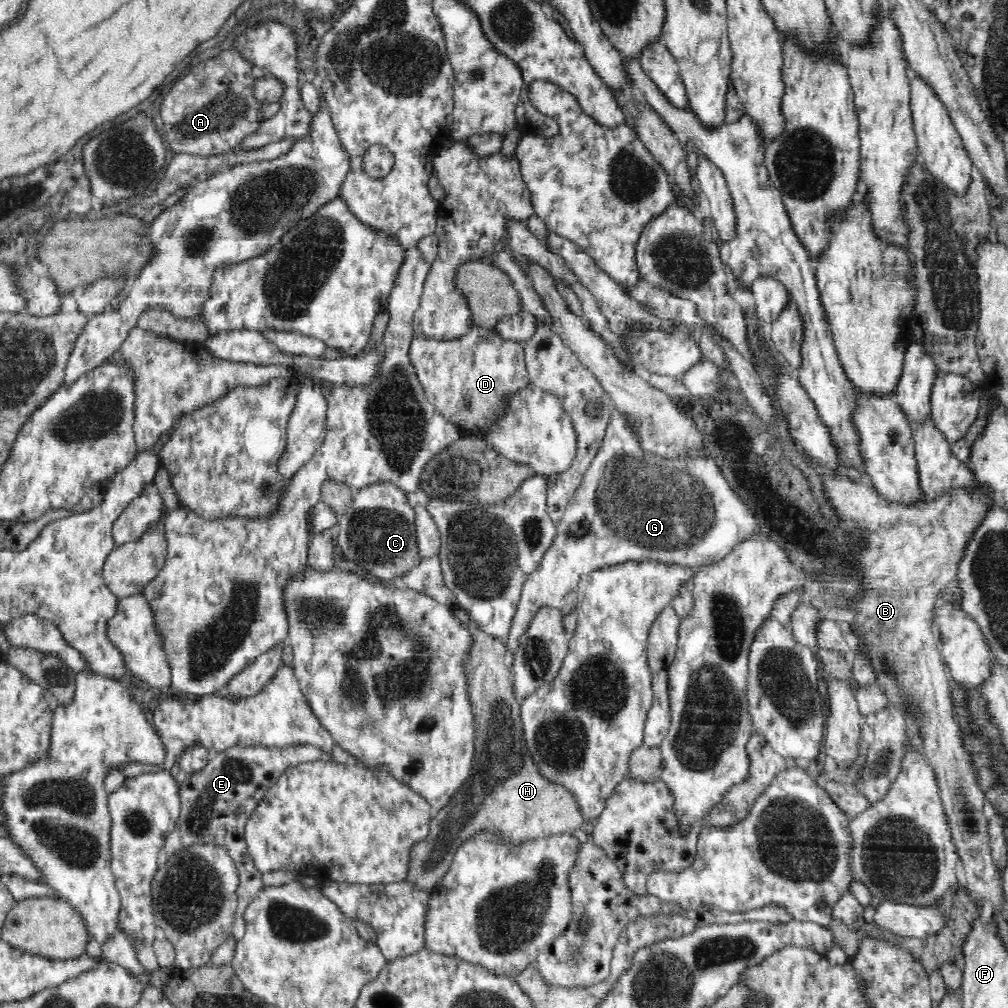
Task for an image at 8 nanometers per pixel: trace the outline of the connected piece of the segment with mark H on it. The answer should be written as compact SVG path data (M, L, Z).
M458 604L450 606L450 611L471 635L471 645L461 667L473 712L475 755L470 779L450 805L433 815L430 835L410 854L412 860L406 881L431 890L437 890L450 868L454 851L474 832L493 830L503 834L508 842L520 844L528 838L574 833L585 822L577 795L565 784L557 784L543 776L534 755L528 750L520 701L510 684L512 670L505 665L502 638L480 629L470 613Z

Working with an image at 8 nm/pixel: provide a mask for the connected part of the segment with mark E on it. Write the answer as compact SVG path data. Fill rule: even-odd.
M311 744L287 747L244 747L229 746L226 750L211 754L208 764L202 770L190 774L188 780L180 784L182 808L176 827L167 837L162 854L171 855L182 847L198 843L214 843L229 850L239 876L235 890L237 908L233 917L231 936L237 941L245 933L244 910L253 902L257 892L263 888L261 872L255 867L245 842L245 824L258 809L270 787L278 778L298 762L332 760L331 752Z

